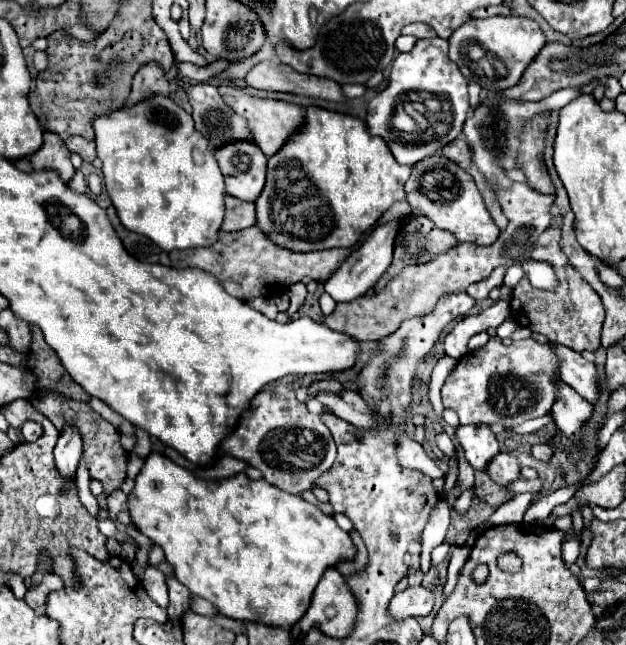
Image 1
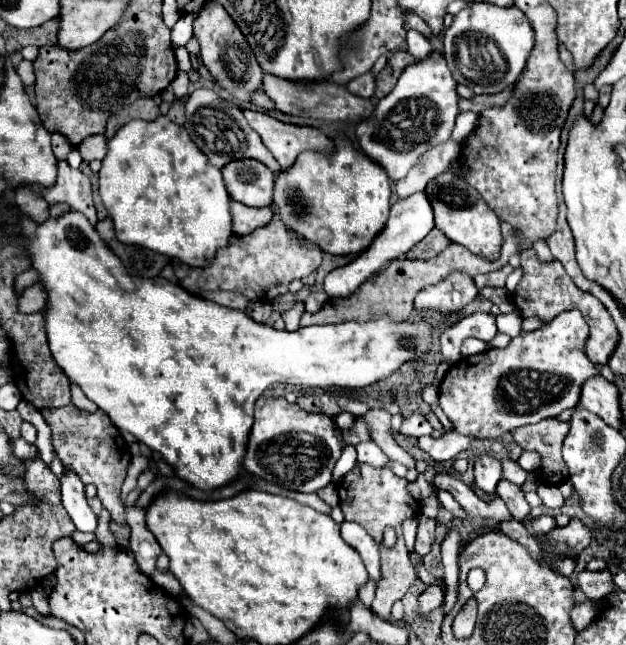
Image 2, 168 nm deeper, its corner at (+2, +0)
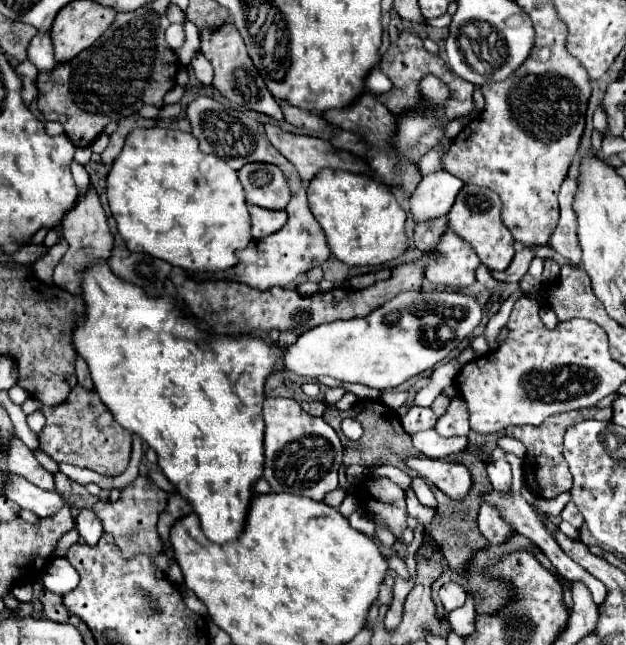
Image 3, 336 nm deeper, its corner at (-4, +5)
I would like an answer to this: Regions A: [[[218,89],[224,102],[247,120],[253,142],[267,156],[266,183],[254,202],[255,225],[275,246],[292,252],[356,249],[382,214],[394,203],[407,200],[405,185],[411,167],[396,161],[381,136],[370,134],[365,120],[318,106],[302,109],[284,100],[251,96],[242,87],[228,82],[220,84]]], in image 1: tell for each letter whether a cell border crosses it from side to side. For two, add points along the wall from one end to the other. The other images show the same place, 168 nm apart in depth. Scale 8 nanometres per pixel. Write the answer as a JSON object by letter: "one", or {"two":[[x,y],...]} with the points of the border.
{"A":{"two":[[305,109],[301,126],[278,150],[267,157]]}}

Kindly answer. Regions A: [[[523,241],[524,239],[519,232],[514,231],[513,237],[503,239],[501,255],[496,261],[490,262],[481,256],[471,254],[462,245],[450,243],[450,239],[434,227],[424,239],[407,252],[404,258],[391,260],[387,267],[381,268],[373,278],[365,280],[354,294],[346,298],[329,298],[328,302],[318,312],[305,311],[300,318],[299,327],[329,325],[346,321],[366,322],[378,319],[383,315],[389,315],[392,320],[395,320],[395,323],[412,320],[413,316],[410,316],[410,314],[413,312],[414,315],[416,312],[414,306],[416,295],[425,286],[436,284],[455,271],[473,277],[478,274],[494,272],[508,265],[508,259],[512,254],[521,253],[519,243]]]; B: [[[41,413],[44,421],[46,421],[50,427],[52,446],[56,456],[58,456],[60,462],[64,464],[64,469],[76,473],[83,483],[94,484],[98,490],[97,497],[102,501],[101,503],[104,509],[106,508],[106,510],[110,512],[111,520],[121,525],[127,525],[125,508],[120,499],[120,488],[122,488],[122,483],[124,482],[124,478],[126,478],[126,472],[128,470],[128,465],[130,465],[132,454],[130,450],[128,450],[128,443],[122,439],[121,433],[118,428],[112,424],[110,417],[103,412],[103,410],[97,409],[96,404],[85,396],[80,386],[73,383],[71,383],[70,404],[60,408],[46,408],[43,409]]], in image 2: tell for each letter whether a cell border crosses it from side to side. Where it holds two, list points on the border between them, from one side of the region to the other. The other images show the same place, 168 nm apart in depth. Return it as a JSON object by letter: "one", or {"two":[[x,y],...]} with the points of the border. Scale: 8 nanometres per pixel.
{"A":{"two":[[450,245],[447,245],[431,258],[409,258],[406,256]]},"B":{"two":[[71,403],[73,402],[78,407],[88,411],[97,409]]}}

